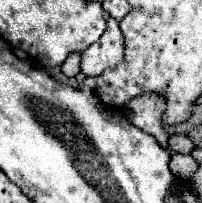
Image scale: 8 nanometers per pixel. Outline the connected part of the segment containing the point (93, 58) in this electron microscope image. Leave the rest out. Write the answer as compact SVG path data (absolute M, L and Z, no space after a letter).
M109 18L107 30L99 42L81 52L81 72L87 76L99 76L103 70L115 68L119 60L123 60L123 34L119 30L119 22Z

